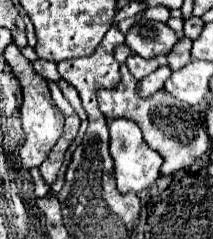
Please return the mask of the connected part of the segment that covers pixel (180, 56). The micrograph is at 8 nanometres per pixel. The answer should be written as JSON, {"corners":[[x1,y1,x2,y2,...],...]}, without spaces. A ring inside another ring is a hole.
{"corners":[[183,38,181,42,177,42,175,48,171,48,171,52,165,58,167,58,167,66,171,70,183,68,189,62,189,58,191,58,191,40]]}

